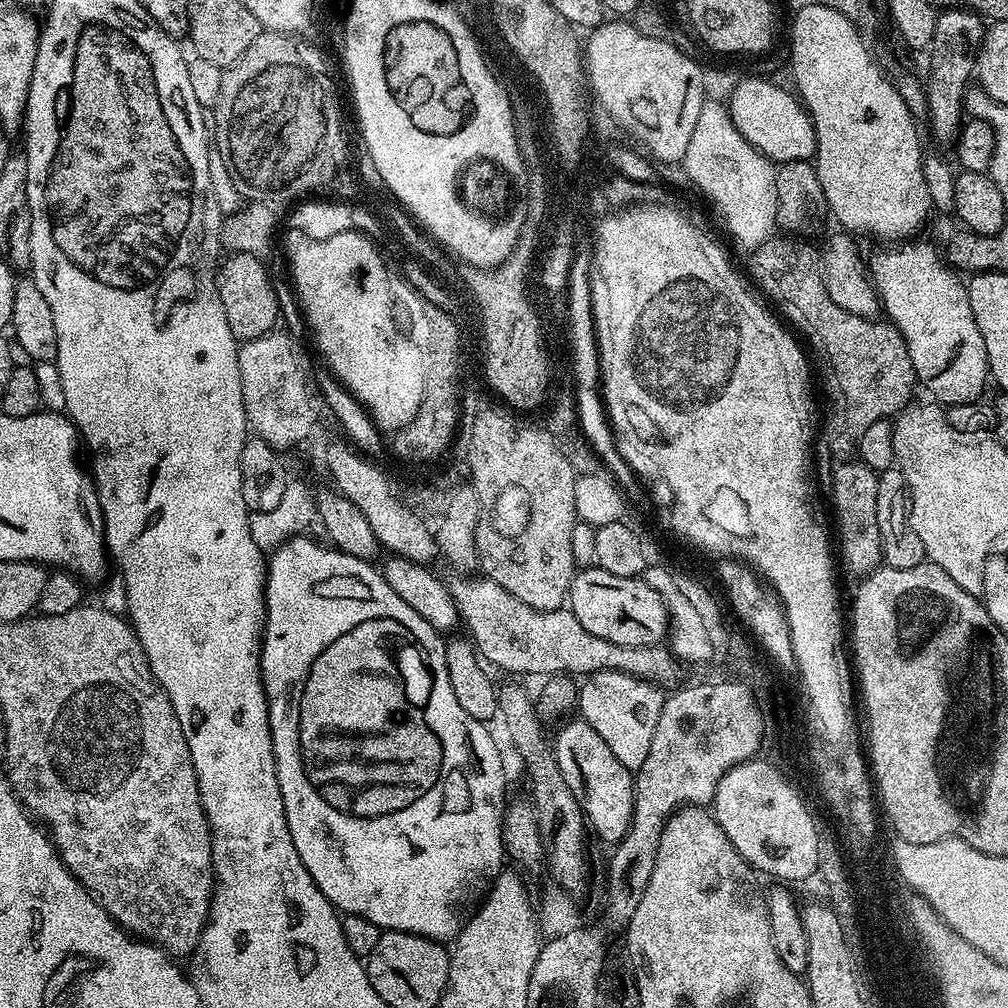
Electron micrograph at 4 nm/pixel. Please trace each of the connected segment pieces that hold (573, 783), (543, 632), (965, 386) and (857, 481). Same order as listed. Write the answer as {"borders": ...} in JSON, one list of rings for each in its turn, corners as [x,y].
{"borders":[[[[575,718],[554,736],[554,749],[558,768],[566,783],[573,790],[574,798],[583,805],[584,819],[591,831],[597,832],[608,846],[615,846],[624,839],[628,827],[632,825],[634,806],[634,772],[624,768],[618,758],[614,758],[610,746],[602,742],[598,730],[582,718]]],[[[472,574],[457,577],[456,581],[451,581],[450,589],[463,627],[468,627],[471,643],[493,669],[496,667],[504,672],[521,672],[524,676],[539,678],[561,674],[587,678],[594,672],[618,670],[650,680],[657,686],[665,686],[676,676],[678,661],[667,647],[618,646],[606,642],[606,638],[590,634],[590,630],[586,630],[586,626],[582,626],[567,607],[539,612],[534,610],[534,606],[526,606],[526,602],[514,598],[514,594],[502,590],[498,582],[487,578],[475,580],[477,577]]],[[[913,238],[895,246],[881,247],[884,249],[874,253],[872,261],[867,261],[866,271],[876,287],[876,295],[880,297],[883,315],[902,334],[906,350],[910,350],[910,362],[914,362],[916,379],[933,396],[929,397],[944,406],[975,404],[983,397],[980,395],[984,387],[990,384],[986,342],[982,342],[978,322],[974,322],[974,310],[970,310],[965,281],[959,280],[961,277],[950,267],[941,249],[939,252],[930,241],[920,239]]],[[[848,458],[837,463],[832,470],[833,482],[830,499],[836,507],[836,528],[840,531],[840,552],[844,555],[844,564],[852,572],[867,574],[881,563],[880,531],[878,530],[878,473],[870,466],[861,464],[859,459]]]]}

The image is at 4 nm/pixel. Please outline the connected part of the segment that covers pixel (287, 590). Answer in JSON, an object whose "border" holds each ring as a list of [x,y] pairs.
{"border":[[[301,534],[285,540],[279,548],[271,553],[270,559],[267,561],[268,579],[264,590],[264,634],[260,646],[260,678],[264,681],[264,692],[268,696],[268,717],[272,731],[272,749],[276,759],[278,786],[282,790],[286,822],[294,846],[298,850],[298,858],[302,858],[302,862],[306,866],[310,878],[314,878],[318,890],[322,890],[322,894],[326,894],[329,902],[341,913],[361,916],[374,922],[374,926],[390,932],[409,932],[441,942],[455,941],[461,928],[467,924],[469,916],[477,911],[478,905],[485,899],[492,881],[500,875],[505,867],[504,814],[506,799],[504,800],[504,760],[500,757],[500,748],[496,745],[495,738],[488,733],[489,725],[483,720],[470,718],[470,714],[466,714],[466,710],[462,710],[462,706],[458,706],[458,698],[454,698],[454,690],[450,686],[450,670],[446,670],[445,637],[437,632],[434,626],[430,626],[430,622],[426,622],[426,618],[422,618],[422,614],[418,614],[408,603],[402,602],[402,598],[398,598],[398,594],[394,594],[394,590],[390,590],[383,571],[375,563],[360,560],[358,557],[341,552],[339,548],[329,546],[327,543],[324,543],[325,545],[319,544],[318,541],[311,540],[309,536]]]}

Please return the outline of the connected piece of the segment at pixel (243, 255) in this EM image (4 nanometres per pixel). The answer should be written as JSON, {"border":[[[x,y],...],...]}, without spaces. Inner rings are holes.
{"border":[[[235,252],[227,256],[221,261],[216,273],[218,294],[231,333],[238,342],[247,342],[275,329],[280,312],[278,296],[259,257],[248,252]]]}

